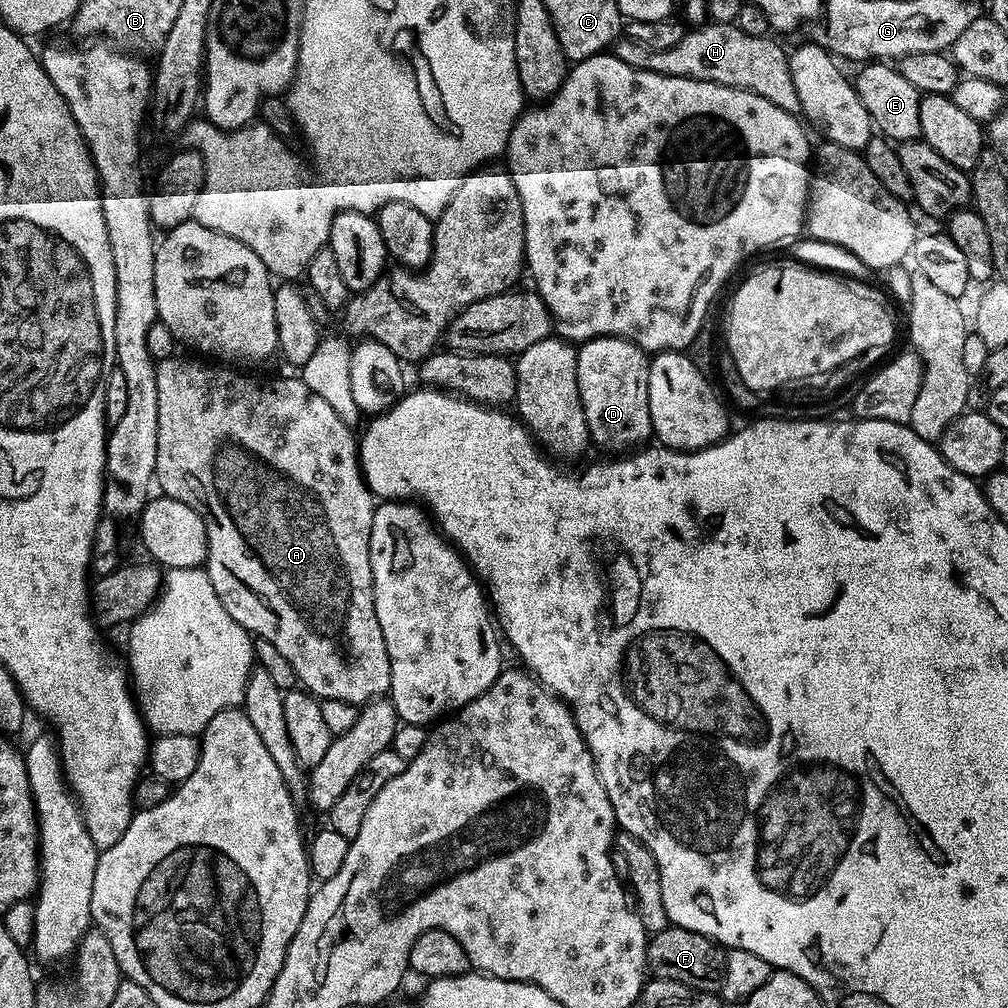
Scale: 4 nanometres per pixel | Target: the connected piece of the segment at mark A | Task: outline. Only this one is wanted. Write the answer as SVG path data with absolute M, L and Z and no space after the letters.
M177 358L161 359L156 365L156 381L158 382L158 458L156 459L155 483L163 495L174 498L178 502L186 502L186 506L198 510L198 514L206 526L206 538L208 539L206 571L210 582L214 582L214 590L218 594L222 606L226 606L226 614L230 614L230 618L234 618L234 622L241 624L253 637L259 638L259 636L261 636L266 643L273 644L273 646L276 647L277 654L292 667L293 674L304 683L301 685L321 701L329 702L328 700L341 700L344 704L360 704L356 706L364 706L367 705L364 704L367 700L372 700L375 696L384 696L391 686L390 656L386 652L386 641L382 638L381 627L378 624L378 617L375 613L374 586L372 585L370 566L371 522L374 521L374 514L378 504L372 495L372 491L364 482L363 472L360 471L358 440L354 432L352 436L353 429L345 424L342 418L338 418L338 414L334 414L330 402L326 402L326 398L318 398L318 394L314 394L314 390L310 390L310 386L306 386L303 379L276 380L273 384L263 384L262 381L255 380L252 376L243 376L242 373L235 372L235 370L240 370L232 366L220 366L224 368L215 368L212 364L199 364L196 360L176 359Z

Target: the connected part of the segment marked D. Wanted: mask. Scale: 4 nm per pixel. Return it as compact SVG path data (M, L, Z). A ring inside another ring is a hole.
M595 336L592 340L583 341L576 348L576 362L578 394L582 398L582 410L586 414L591 443L609 448L612 451L609 453L612 454L624 454L629 450L639 449L647 441L644 439L653 435L648 401L649 353L621 336Z

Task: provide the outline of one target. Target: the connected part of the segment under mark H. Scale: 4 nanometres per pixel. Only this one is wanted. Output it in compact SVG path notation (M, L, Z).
M715 22L686 32L677 44L660 48L657 52L636 40L620 38L614 45L614 54L622 62L647 72L741 88L774 102L774 106L782 110L793 114L800 112L798 90L794 90L794 78L790 78L788 52L782 45L775 44L771 35L751 36L735 23Z

